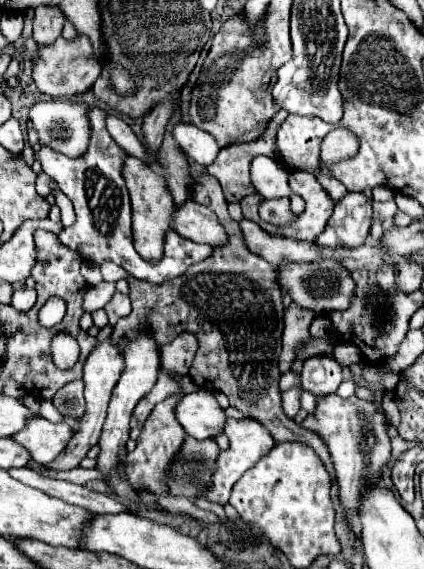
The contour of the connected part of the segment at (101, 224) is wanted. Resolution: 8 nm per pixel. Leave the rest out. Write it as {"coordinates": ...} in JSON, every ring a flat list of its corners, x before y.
{"coordinates":[[92,107,88,111,88,119,90,119,90,143,88,143,88,151,84,151,80,157,70,159,68,155,50,151,50,147,42,147,40,153,36,153,36,157,42,163,42,169,58,183,58,187,74,203,76,223,72,227,66,227,58,235,58,239,66,247,78,249,82,257,90,257,96,263,102,263,104,259,112,259,136,279,142,279,154,285,176,279,178,275,184,275,194,263,208,259,214,251,212,247,184,239,176,231,168,231,164,235,164,255,158,261,148,261,148,259,142,259,142,255,138,255,132,243,130,197,128,197,124,177,120,171,128,155,126,151,122,151,122,147,118,147,118,143,114,143,114,139,106,131,106,111]]}

